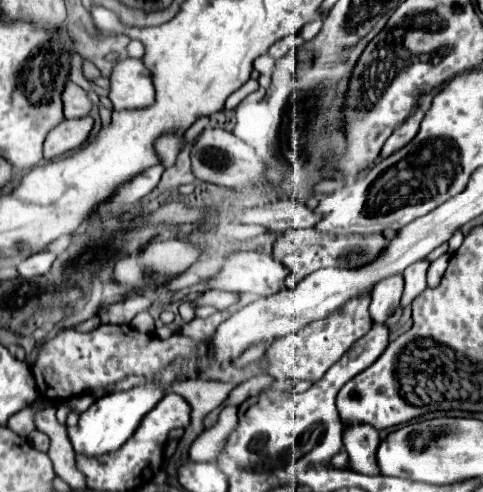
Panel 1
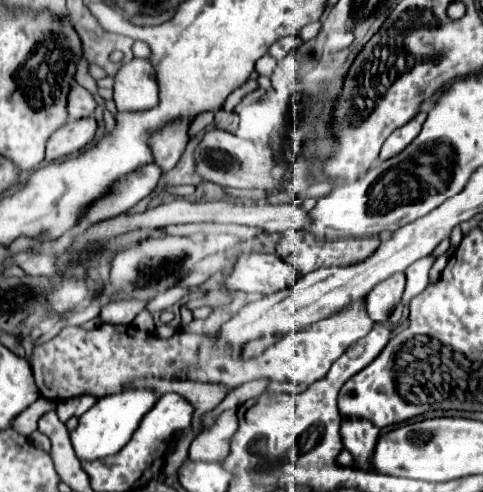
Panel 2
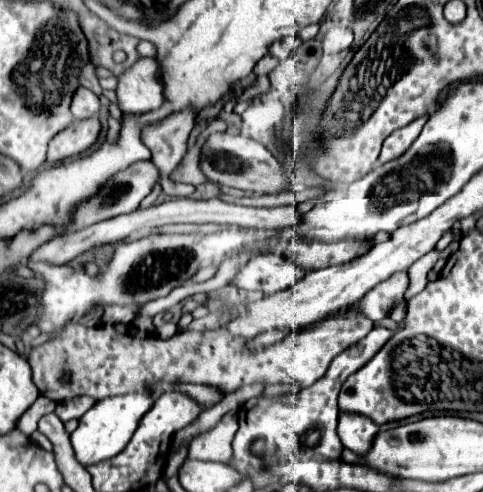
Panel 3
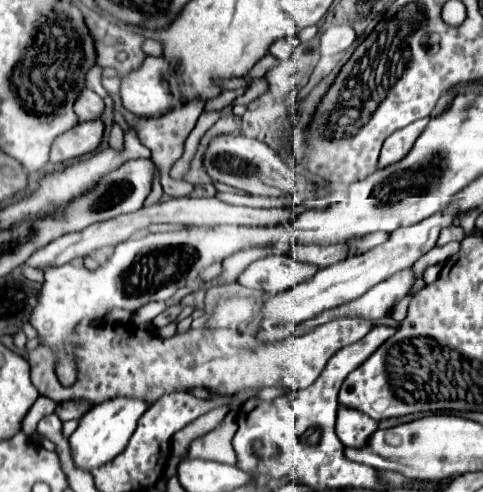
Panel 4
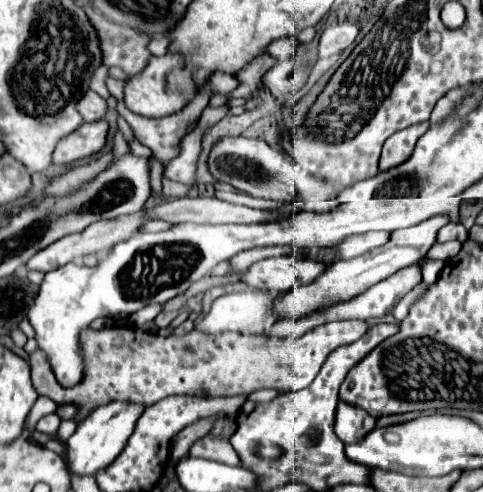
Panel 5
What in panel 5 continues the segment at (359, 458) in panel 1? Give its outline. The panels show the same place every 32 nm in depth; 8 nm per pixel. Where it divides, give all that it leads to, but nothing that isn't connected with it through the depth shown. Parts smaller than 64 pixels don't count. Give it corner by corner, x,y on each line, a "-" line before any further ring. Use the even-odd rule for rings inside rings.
342,400
338,402
334,432
344,444
350,444
352,440
360,440
360,436
364,436
364,432
370,432
374,426
376,420
362,408
354,408
352,404

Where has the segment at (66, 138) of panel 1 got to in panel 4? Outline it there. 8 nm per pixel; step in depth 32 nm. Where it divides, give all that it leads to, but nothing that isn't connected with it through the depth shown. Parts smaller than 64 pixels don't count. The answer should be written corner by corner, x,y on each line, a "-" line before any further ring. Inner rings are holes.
90,120
90,122
80,122
72,132
66,132
60,136
60,140
52,146
52,164
68,162
74,158
80,158
84,154
90,154
98,150
104,138
104,122
102,120

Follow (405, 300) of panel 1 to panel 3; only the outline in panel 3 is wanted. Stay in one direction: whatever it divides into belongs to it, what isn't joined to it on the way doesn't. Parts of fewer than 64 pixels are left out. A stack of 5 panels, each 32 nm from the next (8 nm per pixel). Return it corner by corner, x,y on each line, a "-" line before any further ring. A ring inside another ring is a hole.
450,242
448,248
444,248
444,250
434,248
432,252
428,252
426,256
422,256
420,260
416,260
416,262
412,264
412,266
408,268
408,274
410,274
410,286
408,286
406,300
410,300
412,296
416,296
418,292
422,292
422,290
426,288
426,284
428,284
428,280
426,280
428,270
430,270
440,258
448,258
448,256
452,256
456,250
458,250
458,242

